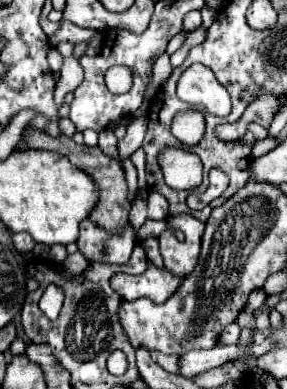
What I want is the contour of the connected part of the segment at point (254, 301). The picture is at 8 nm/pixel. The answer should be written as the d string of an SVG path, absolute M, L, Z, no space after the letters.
M255 290L255 292L251 292L251 296L249 296L249 300L247 300L247 306L245 306L245 310L253 312L255 308L259 308L259 306L265 302L265 298L267 298L265 290Z

